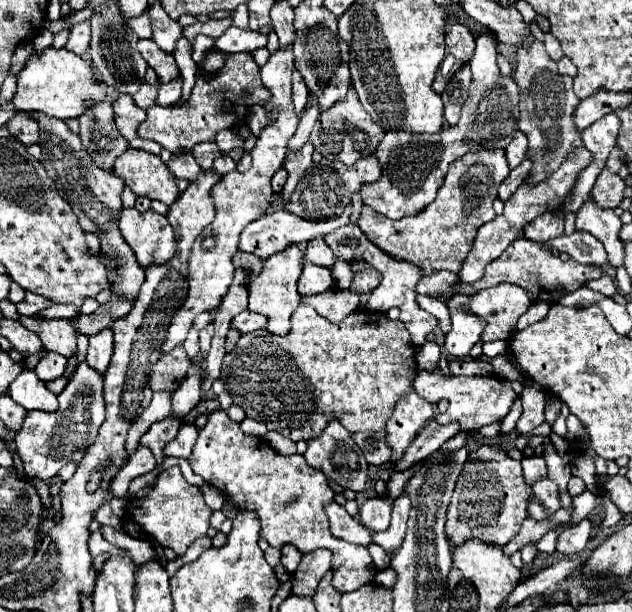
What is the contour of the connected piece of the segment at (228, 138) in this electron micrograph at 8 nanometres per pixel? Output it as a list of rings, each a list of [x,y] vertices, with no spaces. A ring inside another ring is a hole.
[[[221,130],[221,132],[217,134],[215,142],[217,142],[217,146],[221,148],[221,152],[225,152],[225,154],[229,154],[233,148],[239,148],[239,146],[241,146],[241,140],[233,134],[233,130]]]

